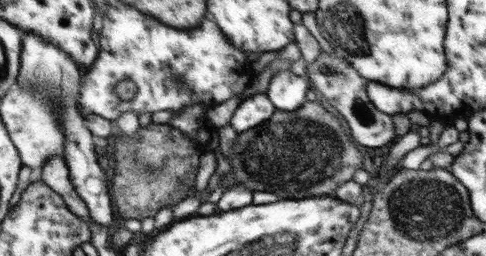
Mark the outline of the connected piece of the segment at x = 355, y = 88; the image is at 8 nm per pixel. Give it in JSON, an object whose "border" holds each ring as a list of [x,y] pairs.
{"border":[[[321,51],[321,55],[313,63],[308,63],[305,77],[309,80],[310,87],[318,89],[327,98],[329,104],[335,107],[347,121],[351,138],[360,148],[383,148],[398,139],[392,117],[378,111],[370,103],[367,96],[368,80],[363,78],[351,64],[338,57],[335,52]]]}

